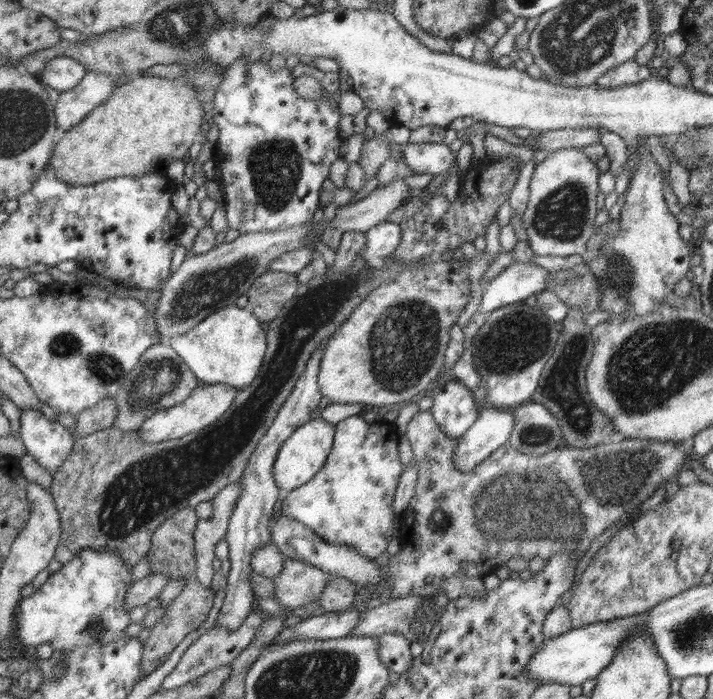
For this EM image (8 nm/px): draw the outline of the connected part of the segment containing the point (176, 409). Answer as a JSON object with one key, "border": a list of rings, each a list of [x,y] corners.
{"border":[[[208,384],[197,386],[179,405],[171,406],[152,413],[137,428],[139,436],[144,442],[162,442],[175,438],[182,438],[186,434],[206,428],[216,422],[234,402],[238,389],[229,384]]]}

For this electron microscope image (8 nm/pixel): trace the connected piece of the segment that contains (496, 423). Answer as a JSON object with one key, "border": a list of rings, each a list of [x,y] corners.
{"border":[[[482,409],[474,424],[457,440],[455,467],[461,471],[476,468],[497,448],[508,444],[514,425],[512,409]]]}

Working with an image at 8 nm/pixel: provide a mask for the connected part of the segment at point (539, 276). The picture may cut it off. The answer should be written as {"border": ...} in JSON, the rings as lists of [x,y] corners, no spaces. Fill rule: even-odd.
{"border":[[[512,262],[483,286],[479,311],[488,314],[498,308],[523,303],[529,296],[546,289],[549,271],[536,263]]]}

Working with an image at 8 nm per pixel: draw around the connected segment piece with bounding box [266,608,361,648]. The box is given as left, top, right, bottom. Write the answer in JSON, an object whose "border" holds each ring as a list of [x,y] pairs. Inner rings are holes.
{"border":[[[358,608],[343,613],[312,615],[295,626],[284,626],[282,633],[266,648],[296,642],[296,640],[332,640],[332,638],[348,637],[351,630],[358,626],[360,617]]]}

